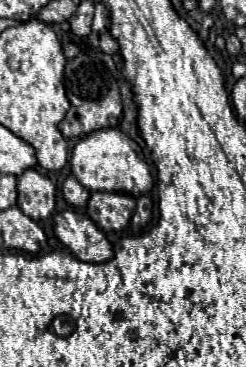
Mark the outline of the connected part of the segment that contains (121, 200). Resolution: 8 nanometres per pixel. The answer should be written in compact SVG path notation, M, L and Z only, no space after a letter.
M96 191L88 201L90 219L104 231L124 231L132 219L136 197L130 193Z

